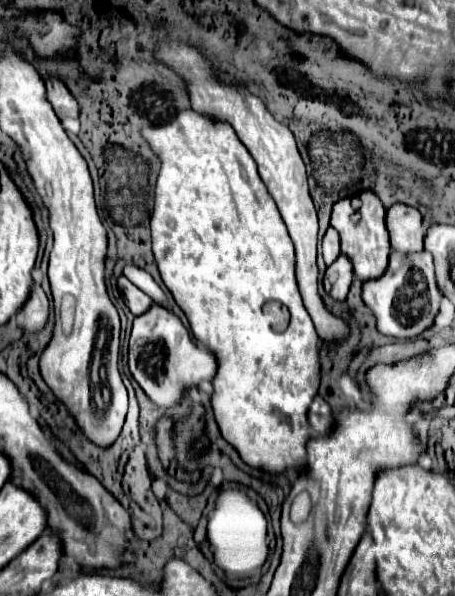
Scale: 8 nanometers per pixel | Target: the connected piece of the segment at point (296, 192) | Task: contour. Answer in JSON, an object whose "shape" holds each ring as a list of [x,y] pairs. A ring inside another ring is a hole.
{"shape":[[[170,42],[170,44],[162,44],[156,56],[160,60],[164,60],[166,64],[170,64],[188,82],[192,110],[198,110],[198,114],[208,114],[216,122],[228,122],[234,128],[240,142],[252,154],[254,162],[258,164],[258,174],[260,174],[262,182],[266,184],[272,200],[276,202],[280,216],[288,228],[288,234],[296,246],[296,278],[298,278],[300,294],[302,294],[304,306],[306,306],[306,310],[308,310],[308,314],[316,326],[320,340],[330,348],[334,344],[346,340],[350,334],[348,322],[334,316],[326,308],[326,304],[318,292],[318,264],[316,264],[318,216],[316,216],[316,208],[314,208],[310,192],[308,192],[306,168],[304,168],[304,162],[302,162],[300,152],[296,148],[296,140],[290,134],[290,130],[284,124],[280,124],[266,110],[266,106],[262,104],[260,98],[252,96],[246,90],[230,90],[228,86],[218,84],[218,82],[230,82],[230,78],[224,74],[214,76],[210,72],[208,60],[196,48],[192,48],[188,44],[180,44],[180,42]]]}

